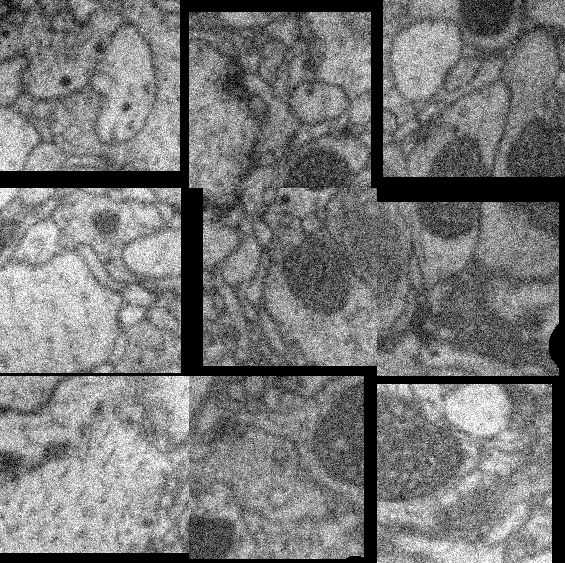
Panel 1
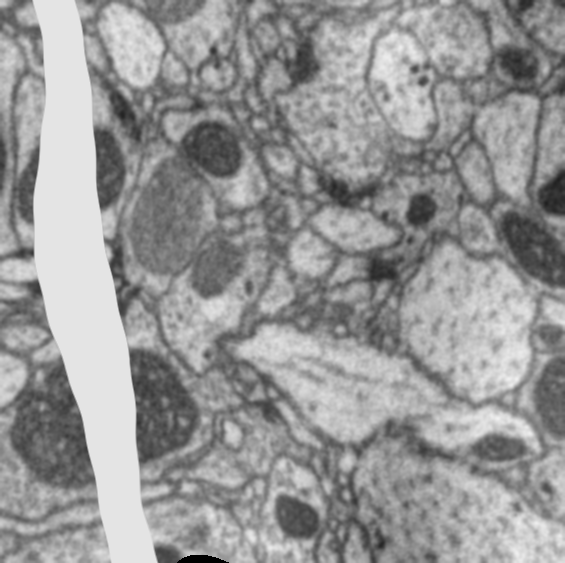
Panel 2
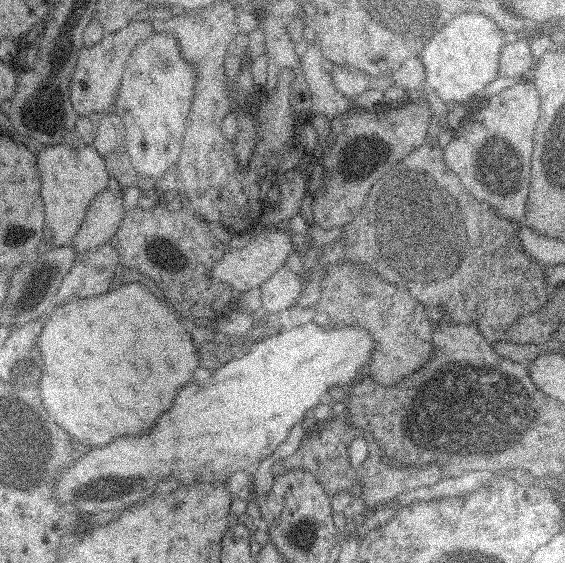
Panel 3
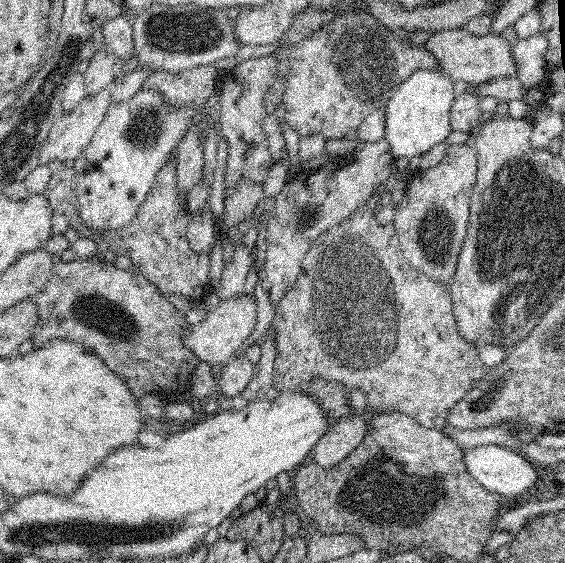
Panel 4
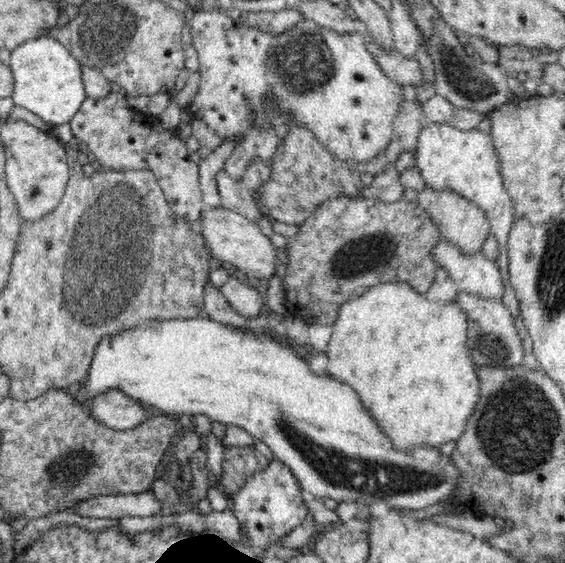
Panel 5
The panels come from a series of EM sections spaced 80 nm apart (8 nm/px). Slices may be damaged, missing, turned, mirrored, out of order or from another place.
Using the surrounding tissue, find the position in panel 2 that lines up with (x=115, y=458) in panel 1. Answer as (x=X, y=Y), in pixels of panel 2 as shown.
(x=395, y=450)

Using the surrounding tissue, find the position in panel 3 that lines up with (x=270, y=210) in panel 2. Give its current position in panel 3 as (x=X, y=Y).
(x=307, y=236)

